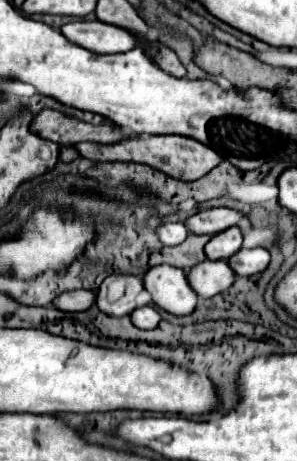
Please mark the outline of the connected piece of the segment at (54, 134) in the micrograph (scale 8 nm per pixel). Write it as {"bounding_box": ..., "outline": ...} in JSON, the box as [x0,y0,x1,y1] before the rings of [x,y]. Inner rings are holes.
{"bounding_box":[30,109,122,163],"outline":[[[42,109],[30,123],[30,131],[60,145],[60,161],[70,163],[80,157],[76,145],[82,141],[116,143],[122,141],[120,129],[114,125],[90,125],[56,109]]]}

